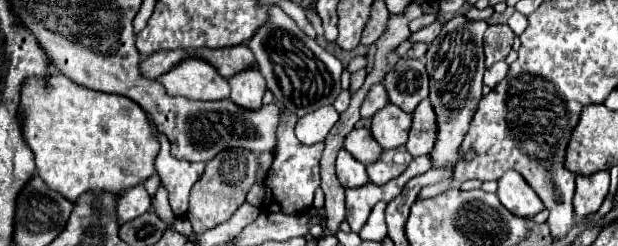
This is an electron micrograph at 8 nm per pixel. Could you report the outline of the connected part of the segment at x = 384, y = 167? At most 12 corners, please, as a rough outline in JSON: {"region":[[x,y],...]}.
{"region":[[404,146],[384,150],[366,168],[370,182],[398,178],[414,158]]}

